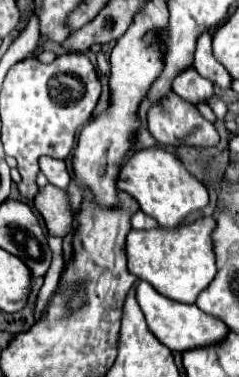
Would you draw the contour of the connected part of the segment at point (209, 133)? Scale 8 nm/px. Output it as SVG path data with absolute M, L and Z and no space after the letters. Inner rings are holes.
M169 92L159 104L149 108L149 112L147 112L147 128L149 128L151 136L163 146L177 146L177 144L215 146L219 142L219 134L213 128L213 124L207 122L191 102L181 100L181 96L177 96L175 92Z

